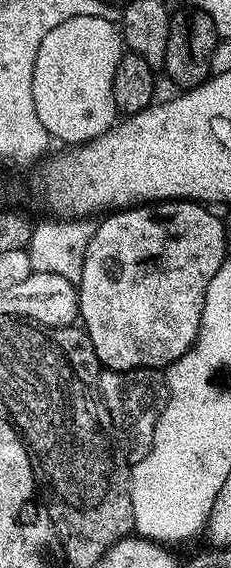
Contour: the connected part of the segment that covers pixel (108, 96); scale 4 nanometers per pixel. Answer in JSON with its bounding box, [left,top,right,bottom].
[33,16,124,148]

